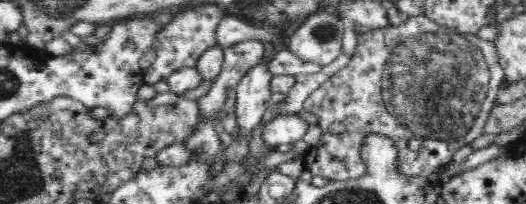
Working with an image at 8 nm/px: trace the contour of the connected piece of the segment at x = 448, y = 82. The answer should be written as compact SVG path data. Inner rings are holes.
M417 16L410 18L406 23L395 26L390 32L384 33L372 33L366 34L359 33L359 45L356 51L355 57L351 60L348 68L342 69L335 77L332 77L326 84L322 85L320 89L310 94L310 97L306 99L303 105L304 111L314 113L319 121L318 124L325 132L323 141L316 147L313 148L308 155L304 156L305 169L311 171L313 175L318 177L327 177L331 181L350 181L350 180L361 180L362 177L369 175L369 165L365 160L365 147L367 142L373 136L379 136L380 138L386 138L392 142L392 146L396 148L395 160L393 163L393 170L402 177L420 177L423 180L427 180L430 175L438 173L446 168L446 165L450 165L453 162L452 157L458 149L463 146L471 145L476 139L485 134L486 123L489 119L491 109L498 105L498 91L503 87L504 83L504 71L499 65L500 52L498 52L498 46L495 42L486 41L486 39L480 39L480 37L468 37L455 32L450 32L446 27L440 26L438 23L431 21L430 19L423 16ZM336 123L344 123L346 131L341 135L331 135L328 133L329 127L336 125ZM416 139L420 141L420 149L410 149L410 141Z

